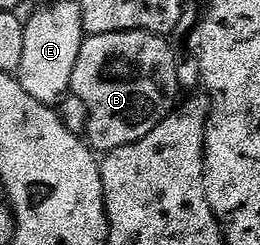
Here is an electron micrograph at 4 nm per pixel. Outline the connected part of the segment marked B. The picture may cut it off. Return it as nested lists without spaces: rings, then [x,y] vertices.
[[[120,31],[88,36],[79,49],[79,61],[75,61],[71,91],[87,109],[84,134],[94,152],[108,153],[123,145],[143,141],[143,137],[158,127],[179,103],[175,53],[170,40],[164,35],[152,35],[149,31]]]

